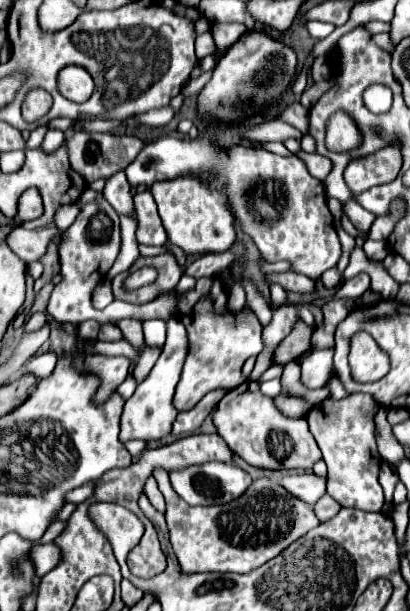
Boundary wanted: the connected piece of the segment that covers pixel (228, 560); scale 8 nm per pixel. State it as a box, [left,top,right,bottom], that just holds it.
[153,468,321,574]

